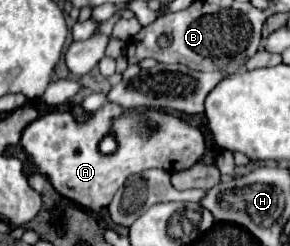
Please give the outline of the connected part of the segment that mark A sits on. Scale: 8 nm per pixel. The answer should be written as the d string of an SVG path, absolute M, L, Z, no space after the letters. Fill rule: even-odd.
M111 102L101 106L93 118L83 124L77 124L69 112L49 112L31 122L20 141L37 170L53 182L59 194L93 212L107 208L115 190L119 190L131 174L149 168L163 168L167 172L173 172L175 168L175 172L179 172L193 166L205 152L201 132L181 118L153 108L125 112ZM109 132L117 136L119 146L115 154L103 156L97 146Z

